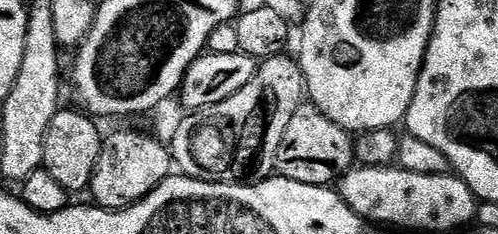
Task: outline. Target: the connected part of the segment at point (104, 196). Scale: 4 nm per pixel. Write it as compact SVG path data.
M122 130L105 139L96 164L96 172L88 187L93 205L104 210L127 210L148 196L161 182L172 174L172 150L169 145L157 142L150 134L137 134Z

